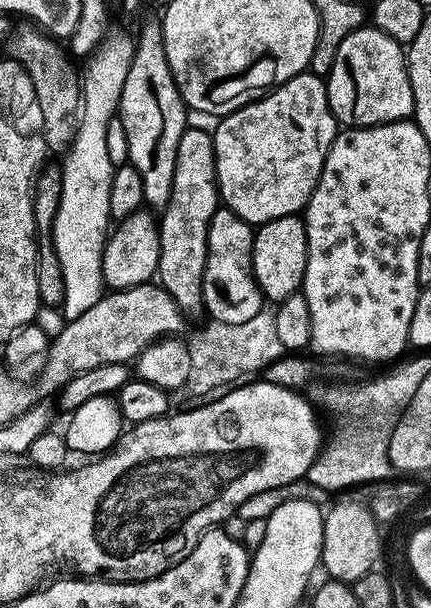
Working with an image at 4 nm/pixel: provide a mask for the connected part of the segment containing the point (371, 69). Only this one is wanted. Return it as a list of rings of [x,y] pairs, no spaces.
[[[362,27],[351,31],[351,35],[343,39],[327,78],[327,88],[329,106],[342,126],[366,129],[368,125],[385,125],[389,121],[404,121],[413,117],[413,92],[406,50],[398,41],[378,29]]]

